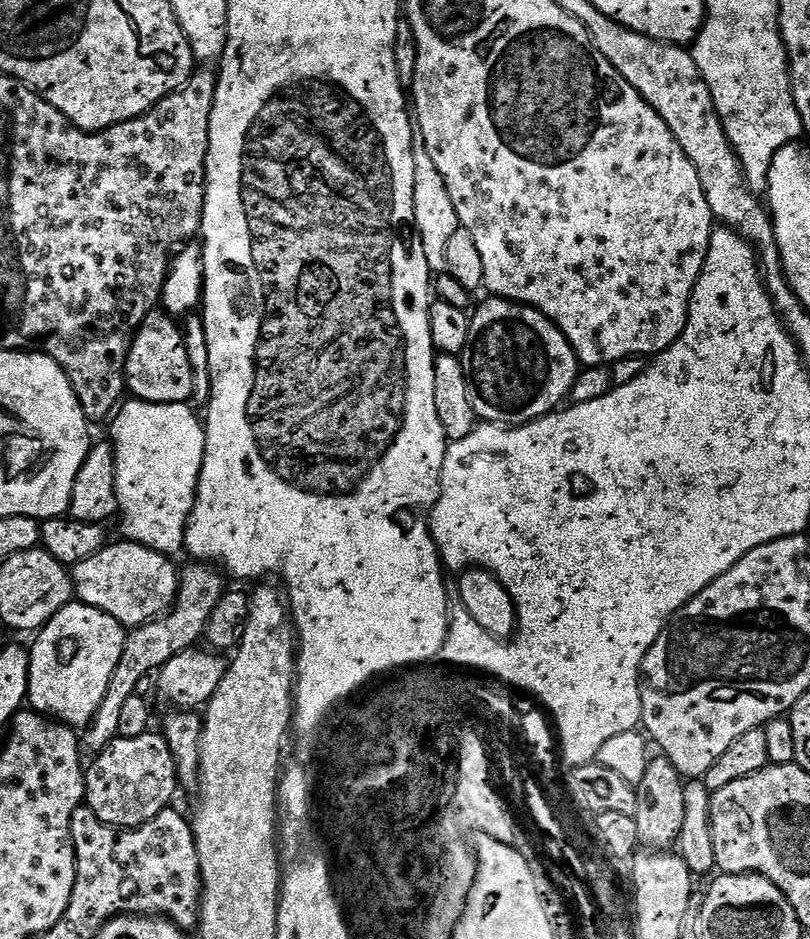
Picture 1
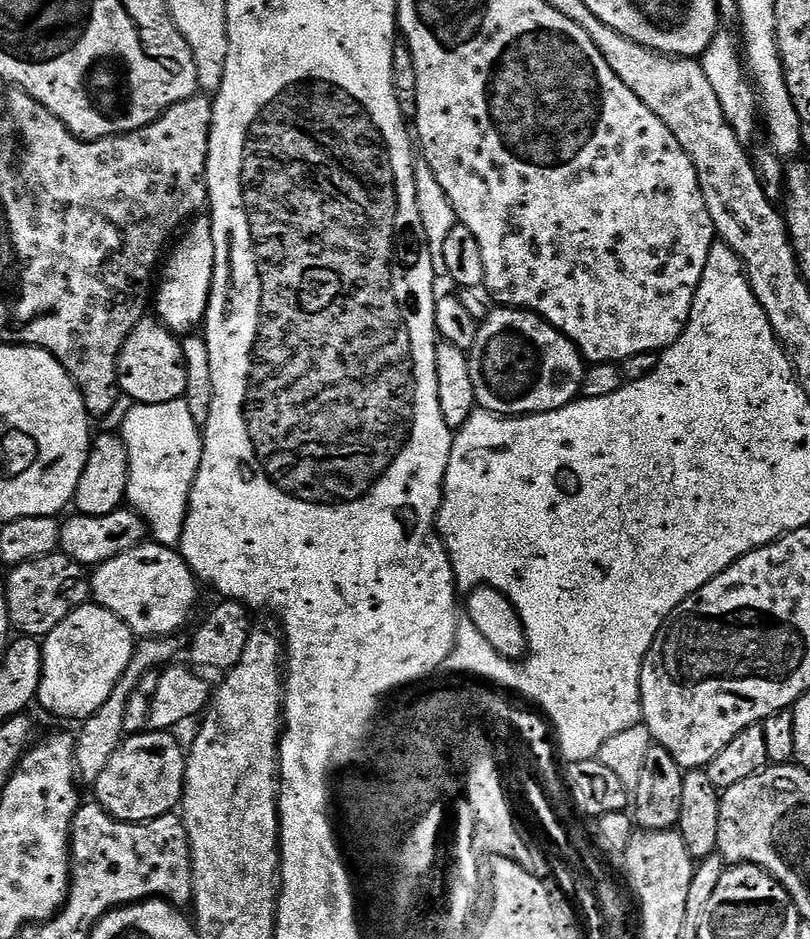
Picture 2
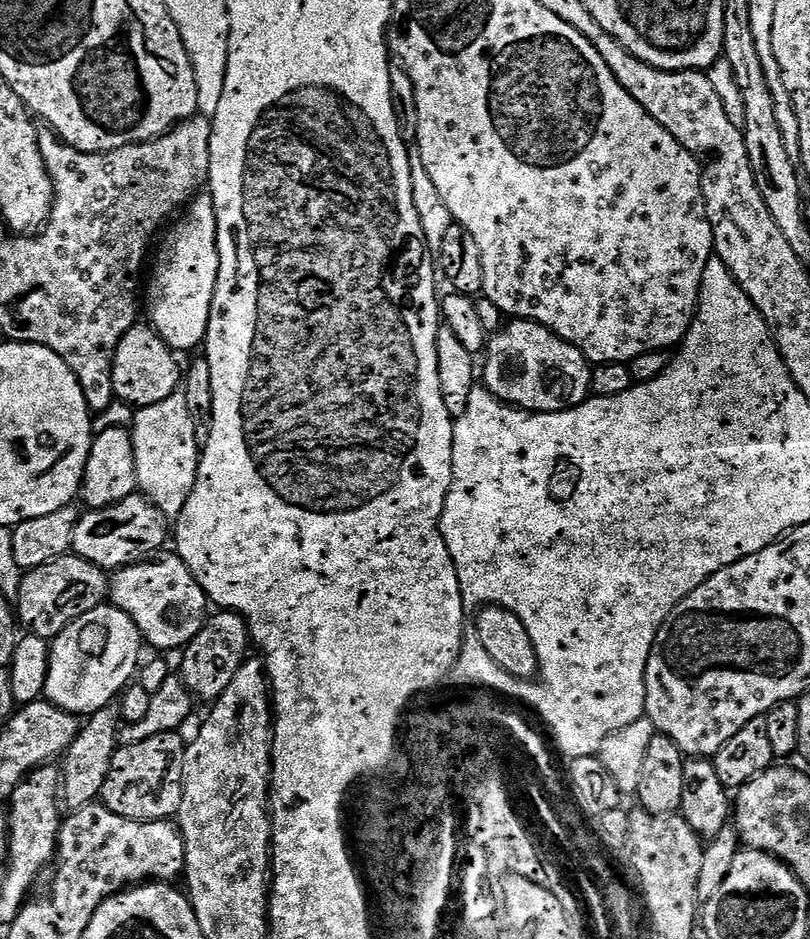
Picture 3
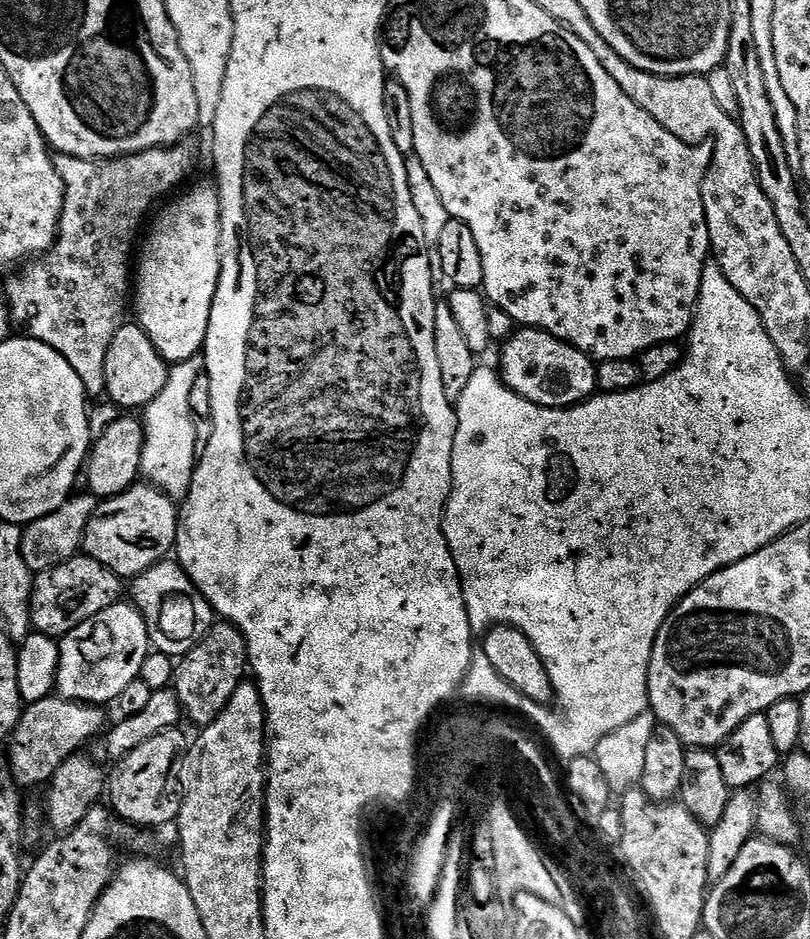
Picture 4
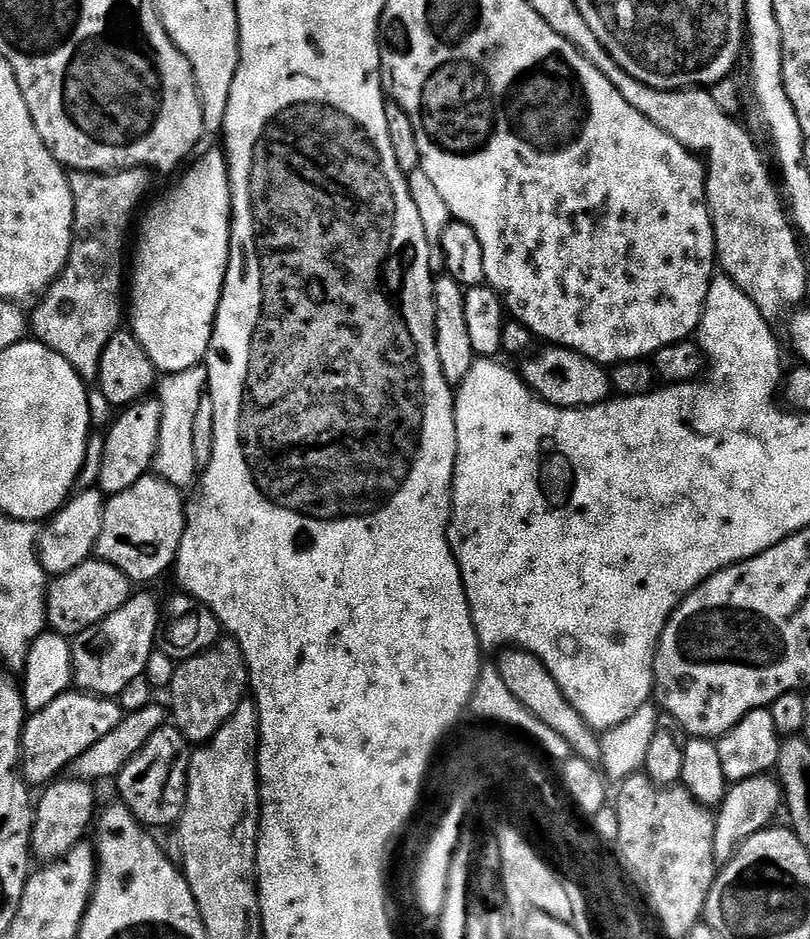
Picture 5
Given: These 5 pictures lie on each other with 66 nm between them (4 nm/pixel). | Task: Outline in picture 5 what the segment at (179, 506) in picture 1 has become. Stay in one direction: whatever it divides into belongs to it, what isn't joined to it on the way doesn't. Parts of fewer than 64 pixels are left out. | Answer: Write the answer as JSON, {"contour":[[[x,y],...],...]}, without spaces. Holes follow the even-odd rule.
{"contour":[[[204,364],[194,366],[190,370],[167,373],[158,384],[162,426],[158,434],[154,472],[181,490],[191,489],[198,480],[198,469],[194,458],[194,414],[198,414],[198,406],[205,400],[207,390],[208,369]]]}

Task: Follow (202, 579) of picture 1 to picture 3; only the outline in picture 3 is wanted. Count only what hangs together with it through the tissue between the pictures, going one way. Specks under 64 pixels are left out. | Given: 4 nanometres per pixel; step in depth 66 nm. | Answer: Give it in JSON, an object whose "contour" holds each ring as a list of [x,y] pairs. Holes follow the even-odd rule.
{"contour":[[[116,706],[98,710],[83,721],[80,732],[62,757],[60,790],[63,803],[69,809],[75,810],[87,804],[97,803],[100,800],[100,791],[106,782],[110,762],[120,744],[121,727],[120,709]]]}

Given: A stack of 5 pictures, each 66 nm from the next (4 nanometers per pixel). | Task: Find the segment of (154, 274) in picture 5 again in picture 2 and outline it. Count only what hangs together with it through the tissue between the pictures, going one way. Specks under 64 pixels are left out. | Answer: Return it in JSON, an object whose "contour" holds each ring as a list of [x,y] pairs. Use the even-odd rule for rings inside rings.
{"contour":[[[193,219],[179,239],[175,241],[176,249],[174,249],[175,244],[171,249],[172,257],[170,252],[159,273],[158,287],[154,292],[154,312],[156,308],[155,315],[169,332],[192,334],[203,325],[204,316],[208,313],[214,278],[214,234],[211,219]],[[180,238],[181,240],[178,241]]]}

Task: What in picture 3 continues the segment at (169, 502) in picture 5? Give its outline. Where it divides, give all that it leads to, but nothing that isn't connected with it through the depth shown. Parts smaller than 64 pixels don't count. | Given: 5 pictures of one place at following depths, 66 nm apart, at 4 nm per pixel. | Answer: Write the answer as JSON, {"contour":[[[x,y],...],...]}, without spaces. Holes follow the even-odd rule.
{"contour":[[[133,494],[118,502],[114,506],[105,508],[93,508],[81,515],[79,522],[74,528],[71,551],[81,556],[86,562],[105,570],[124,568],[128,564],[138,564],[142,560],[149,559],[165,547],[164,539],[169,539],[170,532],[164,529],[165,517],[161,516],[153,504],[149,504],[143,495]]]}

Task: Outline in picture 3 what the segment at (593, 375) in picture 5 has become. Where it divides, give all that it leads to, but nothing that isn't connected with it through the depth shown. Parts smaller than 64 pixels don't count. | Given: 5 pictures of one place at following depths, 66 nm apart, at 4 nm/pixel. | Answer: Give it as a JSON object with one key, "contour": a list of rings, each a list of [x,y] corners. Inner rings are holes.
{"contour":[[[513,319],[501,332],[487,337],[482,352],[482,384],[492,399],[521,412],[564,412],[589,399],[590,362],[573,344],[534,320]]]}

